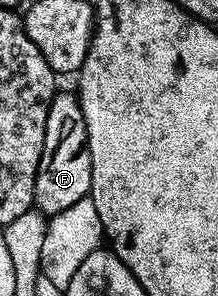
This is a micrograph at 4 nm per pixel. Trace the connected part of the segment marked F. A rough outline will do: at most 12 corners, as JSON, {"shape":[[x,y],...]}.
{"shape":[[54,92],[33,204],[46,215],[90,196],[87,123]]}

